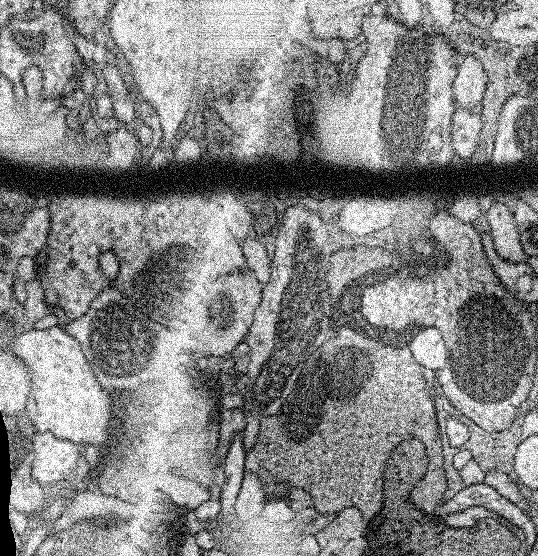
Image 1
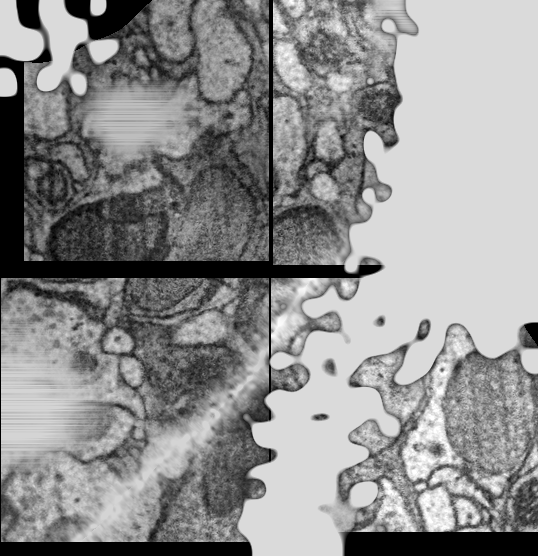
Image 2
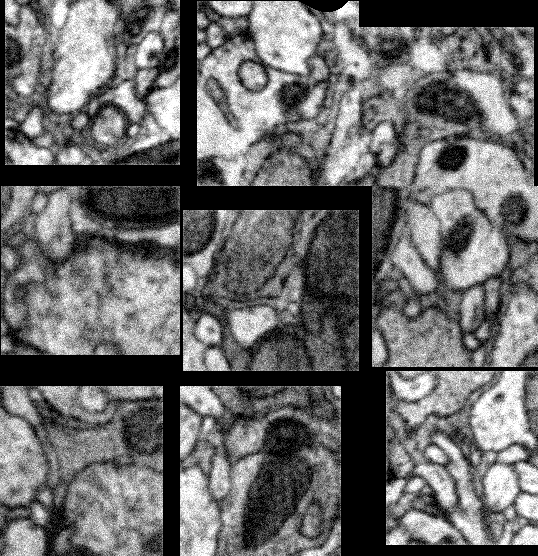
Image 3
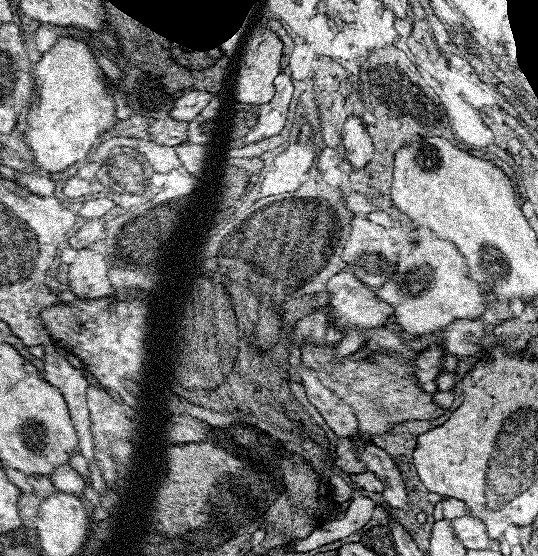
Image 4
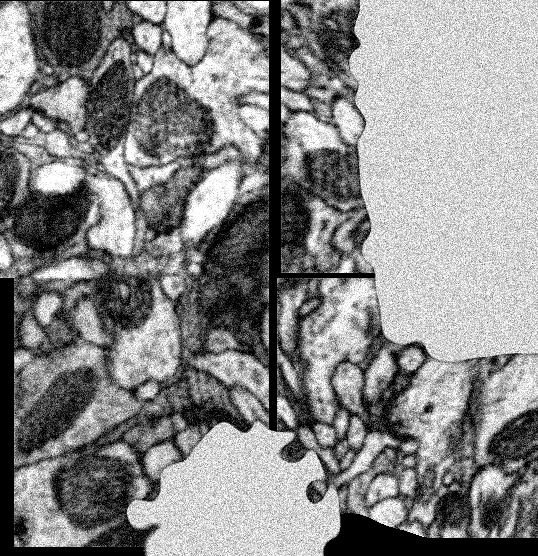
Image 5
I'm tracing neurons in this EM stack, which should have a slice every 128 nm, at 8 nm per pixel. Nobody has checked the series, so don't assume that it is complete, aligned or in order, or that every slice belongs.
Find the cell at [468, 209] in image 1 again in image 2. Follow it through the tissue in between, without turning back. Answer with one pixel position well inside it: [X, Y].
[348, 289]

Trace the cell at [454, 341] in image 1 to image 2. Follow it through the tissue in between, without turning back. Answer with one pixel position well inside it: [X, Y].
[395, 393]

